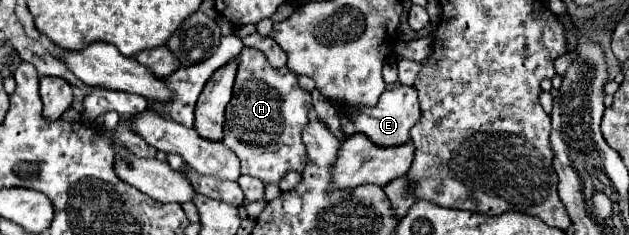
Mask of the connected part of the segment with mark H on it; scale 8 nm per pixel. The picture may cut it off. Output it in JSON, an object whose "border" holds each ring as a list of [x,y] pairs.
{"border":[[[243,48],[239,54],[237,78],[233,86],[233,98],[227,104],[225,112],[225,136],[223,144],[233,150],[241,160],[241,174],[249,174],[259,178],[261,182],[279,182],[285,172],[295,170],[301,172],[305,166],[305,148],[301,140],[303,126],[309,122],[307,112],[311,110],[311,94],[297,84],[297,74],[287,66],[275,70],[259,50]]]}

